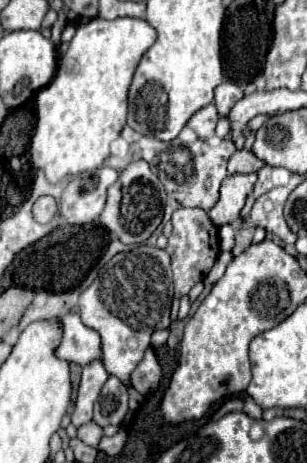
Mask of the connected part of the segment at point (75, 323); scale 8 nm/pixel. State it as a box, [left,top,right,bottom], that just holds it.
[55,311,101,365]

